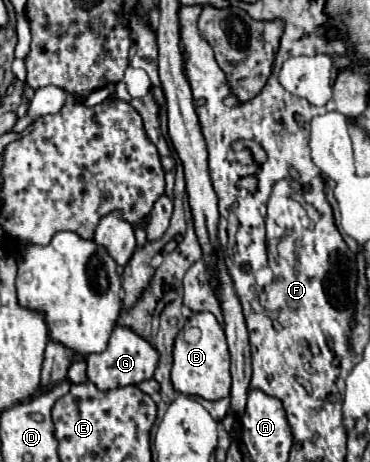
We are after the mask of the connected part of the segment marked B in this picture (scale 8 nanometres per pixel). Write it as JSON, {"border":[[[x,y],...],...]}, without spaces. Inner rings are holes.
{"border":[[[207,311],[195,313],[187,320],[182,331],[183,333],[179,333],[175,339],[175,349],[173,349],[173,369],[171,369],[173,387],[179,393],[203,397],[207,401],[217,401],[217,399],[229,397],[229,391],[231,391],[231,375],[229,375],[231,357],[229,357],[223,327],[215,319],[215,315],[207,313]]]}

